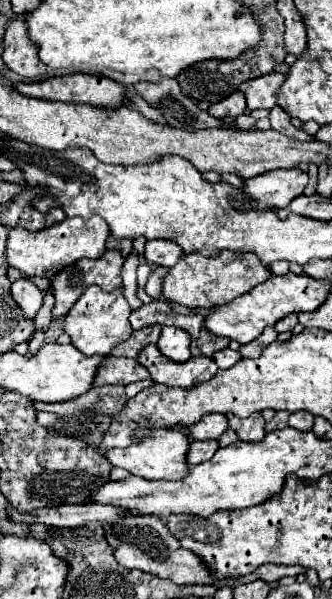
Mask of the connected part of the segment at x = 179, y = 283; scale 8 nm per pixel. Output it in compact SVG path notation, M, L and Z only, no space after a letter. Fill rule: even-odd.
M222 249L212 257L204 257L202 253L190 253L182 255L182 259L168 271L162 283L162 295L168 301L186 305L190 309L224 305L226 301L232 301L234 297L250 291L254 285L266 281L270 275L270 267L254 257L254 253L236 253L228 249Z

